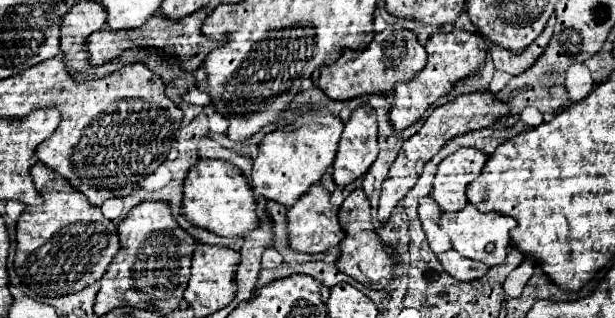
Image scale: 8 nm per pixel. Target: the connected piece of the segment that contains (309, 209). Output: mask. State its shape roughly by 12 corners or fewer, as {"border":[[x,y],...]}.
{"border":[[324,185],[288,213],[290,247],[324,253],[344,239]]}

